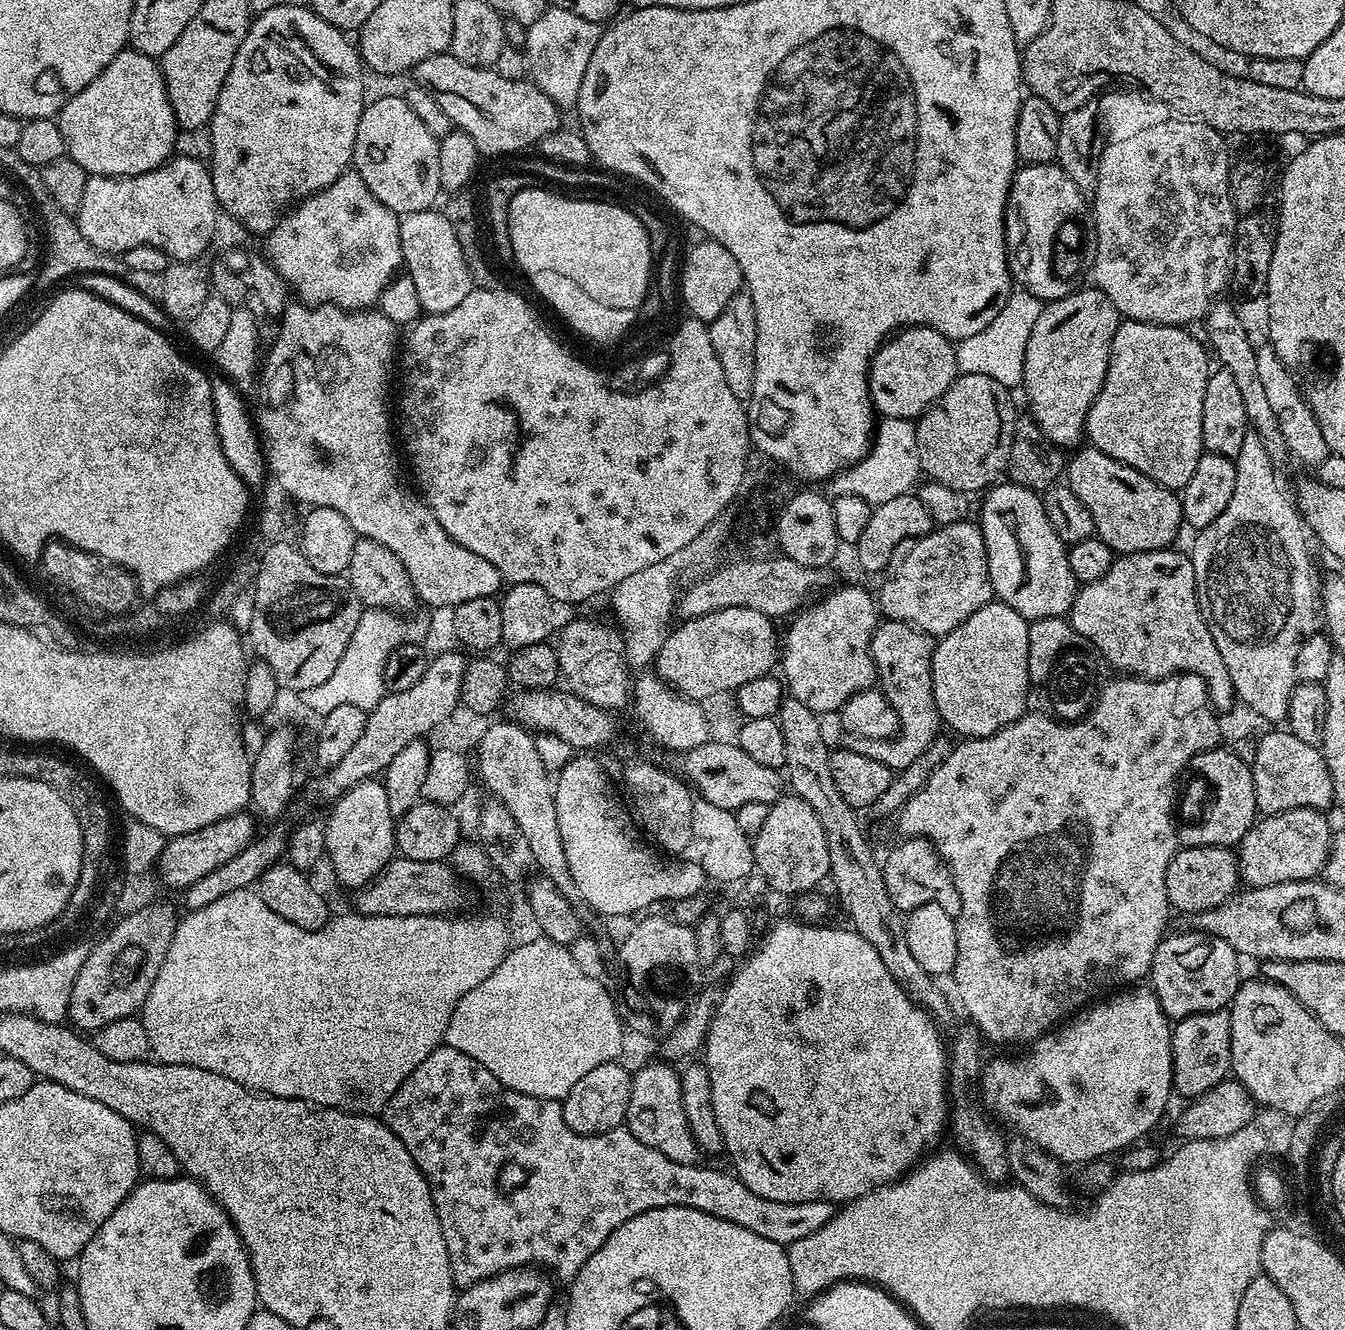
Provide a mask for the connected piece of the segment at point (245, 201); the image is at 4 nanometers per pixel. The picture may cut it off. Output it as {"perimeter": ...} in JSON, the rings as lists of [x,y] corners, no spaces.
{"perimeter":[[[274,6],[270,10],[259,13],[249,23],[248,33],[230,66],[230,74],[226,74],[226,82],[218,94],[216,109],[210,121],[210,129],[212,128],[210,171],[214,182],[216,203],[223,211],[225,208],[242,227],[249,228],[252,232],[266,234],[289,209],[315,192],[330,186],[343,172],[349,171],[354,142],[358,134],[358,122],[364,113],[366,99],[364,100],[365,69],[362,67],[357,45],[353,41],[351,44],[348,40],[351,39],[339,28],[330,26],[330,22],[323,20],[318,13],[307,6]]]}

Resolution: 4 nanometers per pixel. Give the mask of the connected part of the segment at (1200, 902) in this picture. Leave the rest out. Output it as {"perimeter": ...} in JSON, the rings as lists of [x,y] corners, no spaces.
{"perimeter":[[[1214,846],[1181,847],[1166,870],[1169,905],[1180,912],[1195,914],[1226,902],[1237,891],[1240,879],[1238,856],[1232,848]]]}

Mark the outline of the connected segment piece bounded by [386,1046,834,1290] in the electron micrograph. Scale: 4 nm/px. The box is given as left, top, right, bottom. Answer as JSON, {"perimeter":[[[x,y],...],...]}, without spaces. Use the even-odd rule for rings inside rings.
{"perimeter":[[[441,1046],[433,1050],[430,1058],[414,1070],[406,1082],[402,1082],[399,1090],[390,1098],[386,1109],[386,1123],[388,1129],[396,1135],[406,1146],[410,1158],[420,1167],[420,1172],[426,1178],[430,1186],[430,1194],[434,1202],[434,1210],[438,1214],[438,1222],[442,1226],[442,1238],[446,1238],[446,1254],[450,1258],[450,1270],[456,1283],[457,1289],[469,1288],[472,1284],[477,1284],[483,1280],[489,1280],[491,1276],[497,1276],[500,1272],[508,1272],[511,1268],[526,1268],[529,1266],[539,1266],[547,1270],[557,1281],[571,1282],[582,1270],[586,1258],[622,1226],[630,1218],[642,1214],[646,1210],[654,1210],[662,1206],[690,1206],[694,1210],[702,1210],[706,1214],[714,1214],[714,1218],[726,1218],[726,1222],[734,1222],[734,1226],[746,1226],[746,1230],[751,1230],[753,1234],[762,1234],[762,1238],[770,1238],[770,1242],[778,1242],[782,1245],[790,1245],[798,1242],[798,1238],[807,1238],[809,1234],[814,1234],[814,1230],[822,1230],[834,1215],[834,1204],[831,1200],[815,1200],[814,1202],[774,1202],[770,1198],[762,1198],[762,1194],[754,1194],[750,1186],[746,1186],[731,1171],[723,1172],[720,1168],[703,1168],[703,1163],[683,1164],[674,1162],[666,1158],[666,1154],[658,1154],[646,1142],[638,1142],[634,1134],[629,1132],[627,1127],[621,1126],[603,1132],[597,1136],[583,1136],[574,1133],[567,1128],[563,1120],[563,1110],[561,1101],[558,1100],[539,1100],[530,1094],[522,1094],[502,1086],[486,1066],[474,1062],[462,1050],[454,1050],[447,1046]]]}

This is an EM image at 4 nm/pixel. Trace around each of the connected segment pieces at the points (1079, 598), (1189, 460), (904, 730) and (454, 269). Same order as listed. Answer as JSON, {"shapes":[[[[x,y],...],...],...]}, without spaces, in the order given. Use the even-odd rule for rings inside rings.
{"shapes":[[[[1171,547],[1159,548],[1153,552],[1129,552],[1117,555],[1116,560],[1098,578],[1098,582],[1083,585],[1077,591],[1070,619],[1072,628],[1081,641],[1089,640],[1114,667],[1117,673],[1131,674],[1136,678],[1159,680],[1161,676],[1174,676],[1178,672],[1193,672],[1202,678],[1208,687],[1208,700],[1217,713],[1223,714],[1237,699],[1230,682],[1230,670],[1214,646],[1214,638],[1204,621],[1200,599],[1196,596],[1196,579],[1191,555],[1172,552]]],[[[1125,319],[1114,334],[1104,385],[1090,406],[1086,425],[1091,447],[1173,490],[1184,489],[1205,453],[1202,398],[1210,375],[1209,353],[1205,345],[1200,345],[1188,332],[1191,331],[1187,327],[1175,324],[1147,324],[1141,320]]],[[[885,619],[877,623],[872,635],[872,660],[878,666],[892,664],[892,676],[896,680],[912,680],[912,692],[900,692],[891,697],[894,710],[900,719],[900,731],[890,740],[851,737],[846,746],[854,750],[854,754],[863,754],[866,758],[874,758],[874,762],[882,762],[882,766],[899,770],[910,766],[926,746],[930,746],[942,732],[940,712],[934,702],[932,693],[932,650],[933,637],[922,630],[910,626],[906,622]]],[[[443,211],[407,213],[400,221],[400,245],[404,255],[403,267],[418,290],[418,302],[425,313],[449,312],[473,290],[472,275],[464,257],[454,226]]]]}

